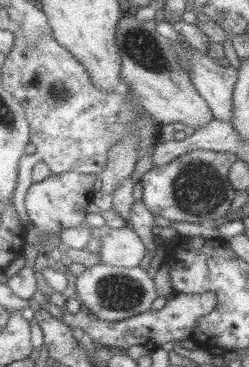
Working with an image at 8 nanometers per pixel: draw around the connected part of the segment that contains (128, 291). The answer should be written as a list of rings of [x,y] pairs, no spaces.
[[[100,263],[87,267],[73,280],[80,305],[104,321],[120,321],[144,313],[152,308],[154,299],[158,299],[152,275],[140,266],[123,268]]]

